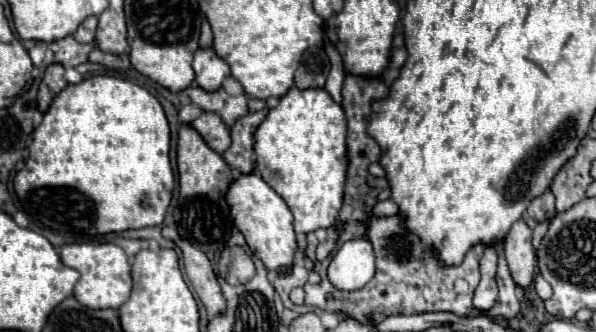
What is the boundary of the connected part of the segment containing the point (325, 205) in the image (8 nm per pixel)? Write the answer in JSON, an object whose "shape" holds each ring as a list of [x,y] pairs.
{"shape":[[[291,87],[275,107],[269,109],[265,121],[255,131],[255,155],[257,155],[257,171],[273,187],[295,219],[295,233],[311,233],[317,229],[329,229],[341,209],[343,199],[343,183],[345,183],[345,113],[343,109],[331,99],[325,89],[297,89]]]}

